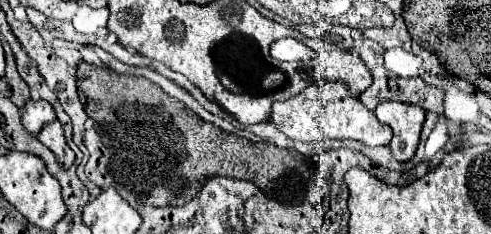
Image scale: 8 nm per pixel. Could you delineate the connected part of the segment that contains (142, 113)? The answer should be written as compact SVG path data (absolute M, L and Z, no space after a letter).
M82 62L78 64L78 90L80 90L80 96L84 98L86 114L98 124L104 144L112 152L110 174L114 176L118 184L126 186L140 204L150 204L150 206L186 204L202 190L204 180L208 182L214 176L248 180L256 184L268 198L274 198L282 204L294 204L306 196L306 192L310 190L314 182L316 166L310 158L294 150L278 148L268 142L252 142L236 134L226 134L214 124L208 124L202 118L194 116L194 112L188 112L184 104L178 104L178 100L174 100L172 96L166 96L162 88L158 88L154 82L146 78L122 76L112 72L110 68L98 68L98 66Z

